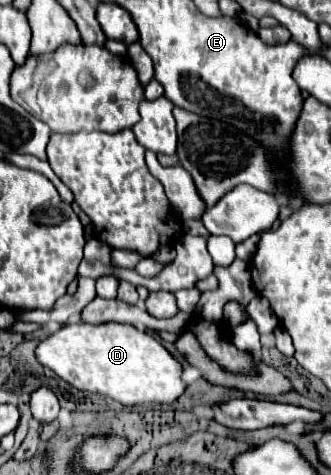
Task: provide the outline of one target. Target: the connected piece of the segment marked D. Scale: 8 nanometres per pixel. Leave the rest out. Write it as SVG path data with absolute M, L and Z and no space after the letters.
M67 324L39 342L35 358L41 366L53 370L73 388L109 396L121 404L171 404L185 390L181 364L157 342L153 334L141 332L129 324Z

